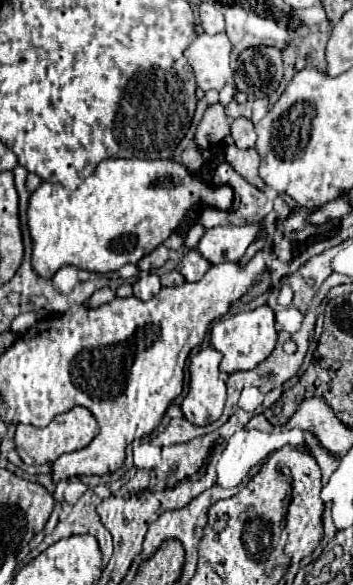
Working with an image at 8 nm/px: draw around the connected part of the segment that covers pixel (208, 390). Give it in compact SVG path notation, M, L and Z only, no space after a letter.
M205 347L191 357L189 393L181 403L181 411L193 425L209 425L223 413L227 388L219 375L219 363L221 353L213 347Z

